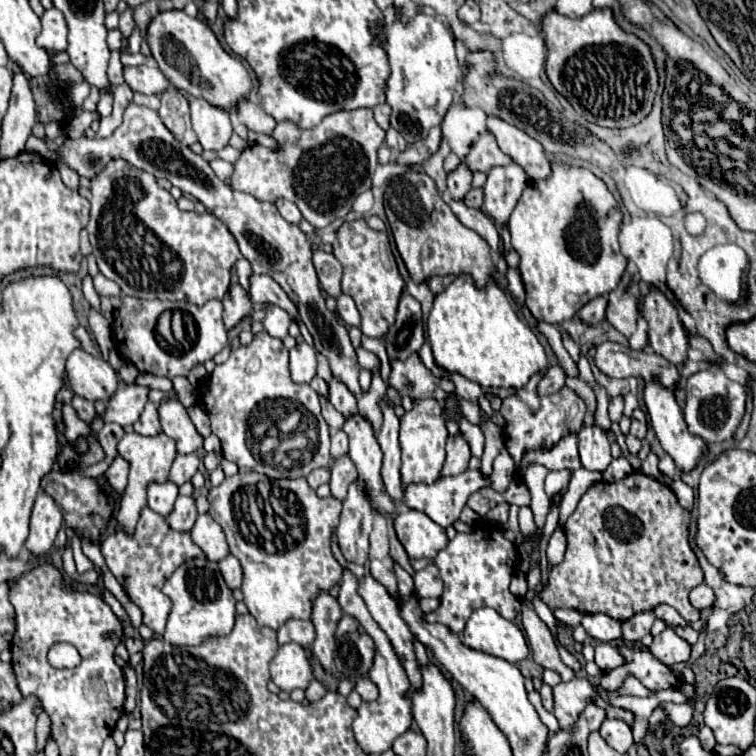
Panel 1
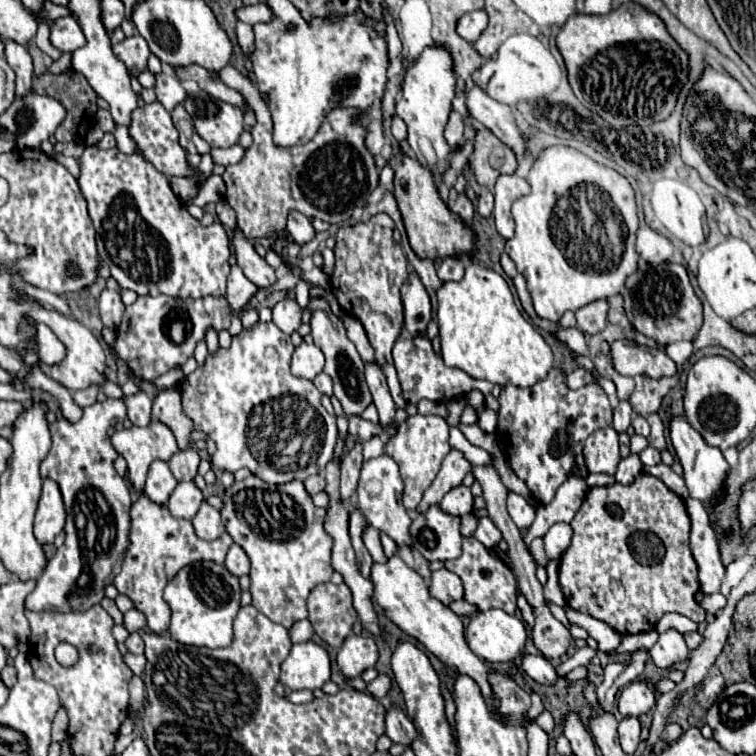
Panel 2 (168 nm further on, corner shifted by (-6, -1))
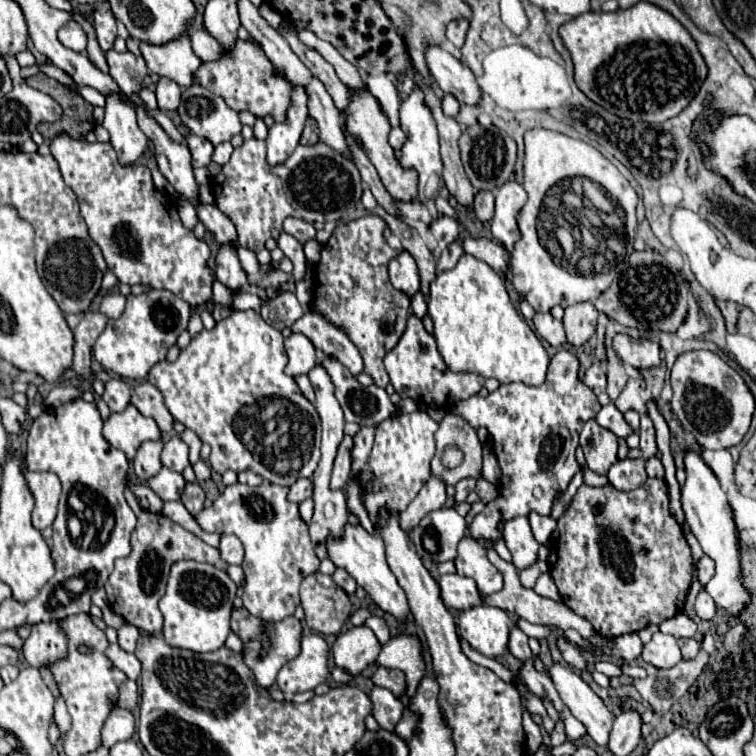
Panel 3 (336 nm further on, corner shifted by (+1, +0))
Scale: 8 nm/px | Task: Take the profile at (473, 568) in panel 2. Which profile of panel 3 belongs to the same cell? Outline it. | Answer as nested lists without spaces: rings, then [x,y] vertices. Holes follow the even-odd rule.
[[[462,538],[458,546],[458,558],[454,560],[456,572],[476,580],[478,590],[484,596],[490,596],[502,588],[502,576],[486,558],[486,548],[472,538]]]

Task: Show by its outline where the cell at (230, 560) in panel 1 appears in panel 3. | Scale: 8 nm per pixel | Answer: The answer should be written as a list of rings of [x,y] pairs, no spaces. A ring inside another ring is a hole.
[[[222,534],[220,554],[222,554],[222,560],[226,560],[228,564],[242,564],[242,560],[244,560],[244,548],[242,548],[240,540],[232,534]]]

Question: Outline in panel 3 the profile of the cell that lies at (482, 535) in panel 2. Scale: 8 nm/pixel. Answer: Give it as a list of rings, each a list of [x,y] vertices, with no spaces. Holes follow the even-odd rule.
[[[562,348],[550,360],[548,376],[542,386],[506,384],[496,392],[490,392],[486,398],[476,396],[470,408],[466,408],[466,400],[454,406],[454,412],[466,418],[474,428],[488,428],[494,442],[494,454],[502,468],[502,480],[498,486],[500,494],[472,520],[468,526],[470,538],[486,538],[494,544],[502,538],[500,524],[506,524],[516,516],[528,516],[530,512],[550,516],[554,500],[568,488],[574,474],[582,470],[574,456],[578,434],[602,406],[592,388],[578,378],[578,370],[578,356],[572,350]]]

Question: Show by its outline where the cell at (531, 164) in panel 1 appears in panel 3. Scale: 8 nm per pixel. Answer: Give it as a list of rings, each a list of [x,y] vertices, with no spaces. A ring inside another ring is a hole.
[[[428,46],[426,52],[426,64],[430,68],[430,74],[434,82],[444,90],[454,94],[464,104],[478,104],[480,100],[480,86],[460,60],[456,60],[450,52],[446,52],[442,46]]]

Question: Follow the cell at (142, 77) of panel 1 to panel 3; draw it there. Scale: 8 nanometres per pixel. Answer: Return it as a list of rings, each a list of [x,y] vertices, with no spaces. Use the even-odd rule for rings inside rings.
[[[160,80],[156,86],[156,98],[158,98],[158,108],[162,112],[172,112],[180,106],[180,86],[172,80]]]

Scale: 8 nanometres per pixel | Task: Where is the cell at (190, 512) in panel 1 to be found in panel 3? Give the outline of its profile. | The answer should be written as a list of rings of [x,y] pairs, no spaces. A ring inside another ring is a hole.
[[[164,468],[146,480],[146,484],[166,502],[166,500],[180,500],[180,494],[184,490],[184,478],[178,472],[172,472],[170,468]]]

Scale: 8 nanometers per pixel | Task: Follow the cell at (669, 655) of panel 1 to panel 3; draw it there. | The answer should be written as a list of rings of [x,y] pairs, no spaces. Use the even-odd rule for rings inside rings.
[[[656,632],[652,636],[652,640],[644,646],[642,658],[644,658],[644,662],[648,662],[656,668],[672,668],[682,660],[682,654],[680,654],[680,646],[674,636]]]

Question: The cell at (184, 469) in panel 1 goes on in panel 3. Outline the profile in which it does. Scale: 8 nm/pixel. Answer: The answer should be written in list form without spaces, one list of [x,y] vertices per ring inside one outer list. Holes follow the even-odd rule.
[[[170,436],[164,442],[160,460],[166,468],[174,470],[174,472],[182,472],[190,462],[188,462],[188,446],[180,440],[180,436]]]

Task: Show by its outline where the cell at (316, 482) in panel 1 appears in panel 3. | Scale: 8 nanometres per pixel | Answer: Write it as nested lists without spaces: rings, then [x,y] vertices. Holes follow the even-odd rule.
[[[298,478],[298,480],[290,486],[288,500],[294,502],[294,504],[300,504],[302,500],[312,498],[312,492],[314,492],[314,488],[312,488],[312,480],[308,480],[308,478]]]

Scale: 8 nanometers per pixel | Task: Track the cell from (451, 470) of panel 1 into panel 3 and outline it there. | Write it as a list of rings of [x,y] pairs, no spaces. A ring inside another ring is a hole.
[[[432,476],[428,484],[418,492],[418,496],[408,504],[408,508],[400,514],[400,528],[404,528],[404,532],[410,532],[428,512],[442,508],[444,502],[446,502],[446,486]]]

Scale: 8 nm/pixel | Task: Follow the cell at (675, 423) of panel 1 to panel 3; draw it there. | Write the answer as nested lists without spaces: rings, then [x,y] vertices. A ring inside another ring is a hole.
[[[694,450],[686,452],[684,456],[686,464],[686,484],[682,488],[682,508],[686,512],[686,520],[690,524],[692,534],[698,538],[702,550],[706,556],[710,556],[716,562],[716,576],[704,586],[704,590],[714,598],[718,608],[724,608],[730,618],[738,618],[744,608],[750,604],[748,590],[742,584],[742,566],[740,566],[740,544],[738,544],[738,532],[736,522],[732,518],[732,508],[728,504],[728,496],[722,490],[718,478],[708,468],[708,464],[702,460],[702,456]]]

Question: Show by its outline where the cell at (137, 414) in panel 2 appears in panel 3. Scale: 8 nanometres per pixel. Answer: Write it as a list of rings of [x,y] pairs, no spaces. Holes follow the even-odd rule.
[[[110,378],[104,384],[104,394],[102,394],[104,402],[110,406],[110,410],[120,412],[130,404],[130,388],[124,384],[124,380],[120,378]]]

